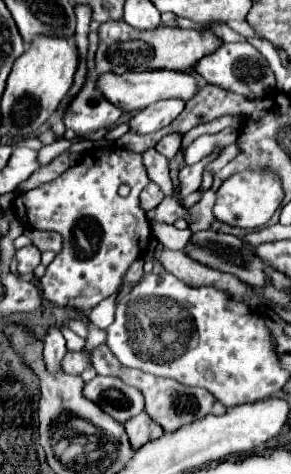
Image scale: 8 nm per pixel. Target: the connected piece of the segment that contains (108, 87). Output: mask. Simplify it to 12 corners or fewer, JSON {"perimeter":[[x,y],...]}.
{"perimeter":[[174,70],[98,74],[98,90],[124,112],[162,98],[188,102],[198,84]]}

